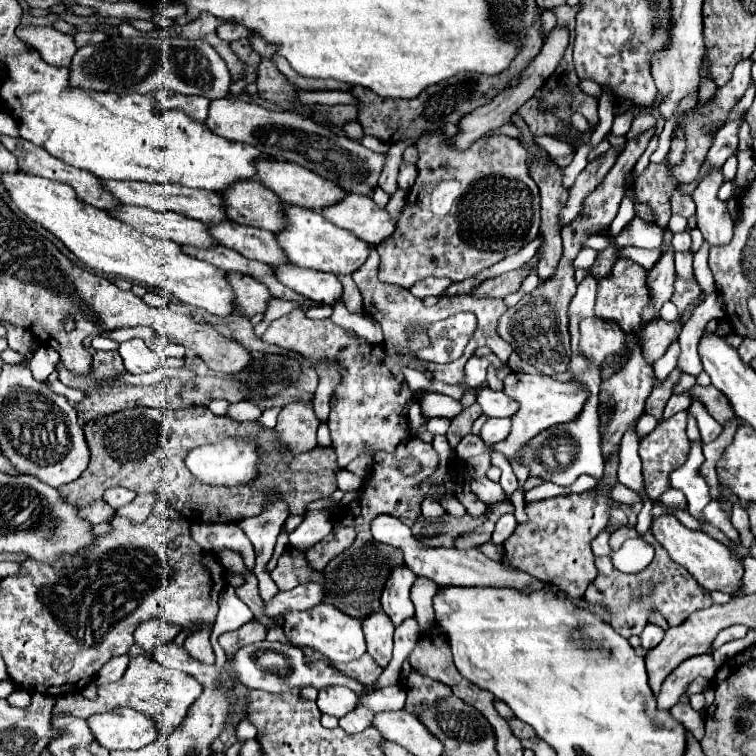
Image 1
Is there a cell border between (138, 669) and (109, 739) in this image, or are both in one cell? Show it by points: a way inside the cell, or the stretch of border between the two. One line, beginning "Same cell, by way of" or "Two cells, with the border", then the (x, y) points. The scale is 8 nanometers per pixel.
Two cells, with the border (89, 718), (93, 714), (110, 712), (122, 707), (136, 710), (138, 713), (149, 717)

